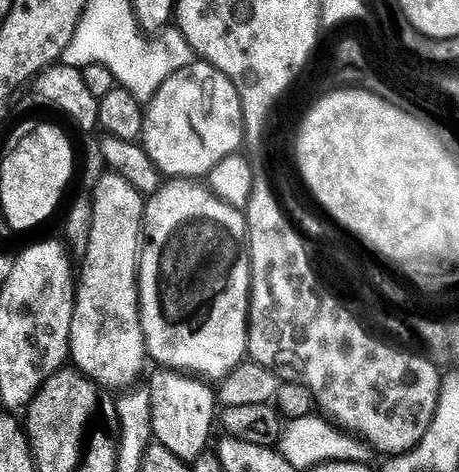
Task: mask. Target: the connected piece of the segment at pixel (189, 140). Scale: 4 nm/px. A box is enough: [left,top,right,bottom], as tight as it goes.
[143,60,245,180]

